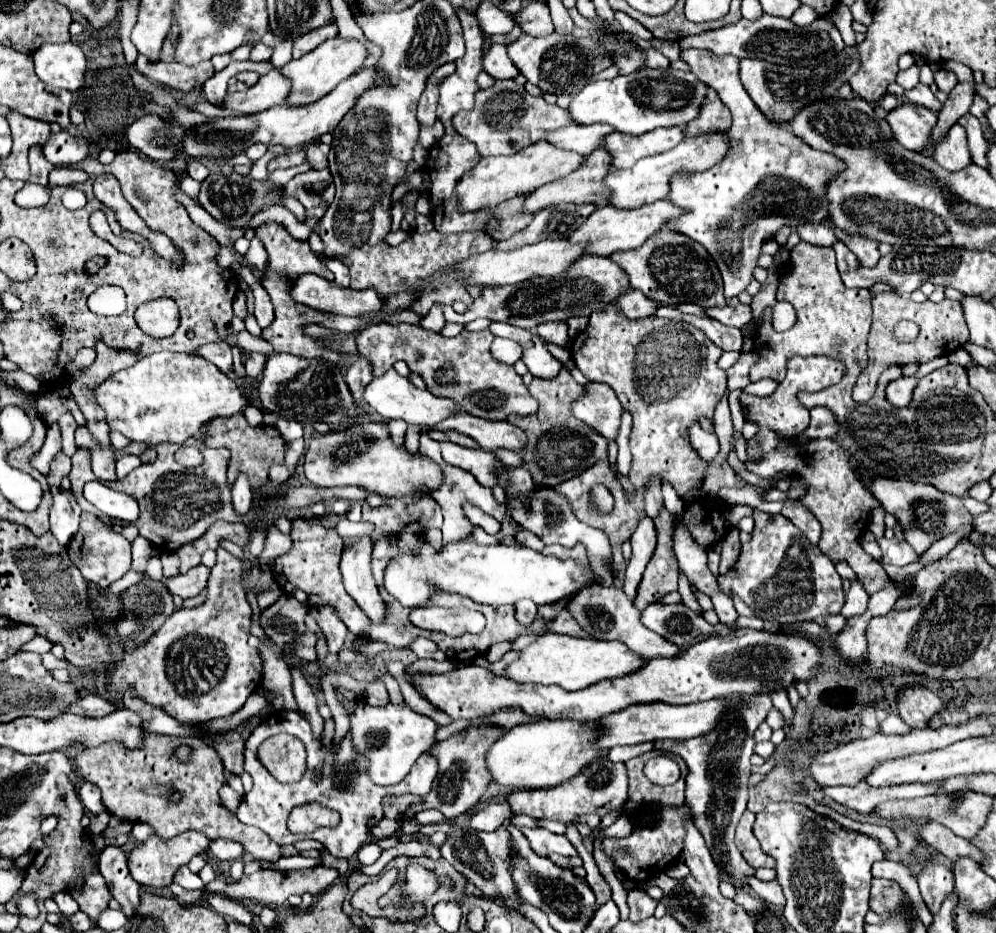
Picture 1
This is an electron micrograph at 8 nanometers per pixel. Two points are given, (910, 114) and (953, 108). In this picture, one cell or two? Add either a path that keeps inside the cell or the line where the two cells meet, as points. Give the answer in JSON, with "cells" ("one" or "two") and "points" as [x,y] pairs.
{"cells":"two","points":[[920,152],[929,141],[930,133],[936,126],[937,112]]}

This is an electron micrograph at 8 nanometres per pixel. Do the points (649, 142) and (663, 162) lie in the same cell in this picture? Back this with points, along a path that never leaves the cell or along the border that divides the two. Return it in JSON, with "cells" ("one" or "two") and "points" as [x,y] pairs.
{"cells":"two","points":[[611,170],[632,168],[636,161],[644,157],[669,151],[676,147],[676,145],[679,145],[686,137]]}

